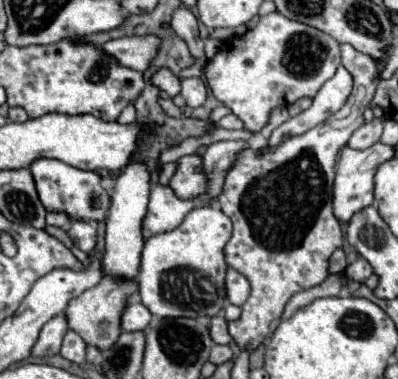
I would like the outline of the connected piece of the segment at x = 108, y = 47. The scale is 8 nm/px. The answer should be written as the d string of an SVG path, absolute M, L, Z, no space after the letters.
M144 34L144 36L126 36L110 40L102 44L102 50L114 56L122 66L144 72L150 66L150 62L156 58L160 44L162 42L156 34Z

